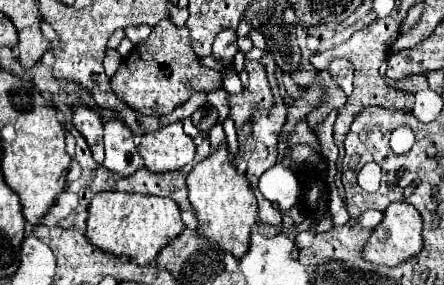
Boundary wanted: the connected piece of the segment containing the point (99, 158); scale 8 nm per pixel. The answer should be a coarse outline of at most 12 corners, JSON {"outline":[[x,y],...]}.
{"outline":[[74,107],[72,123],[94,161],[104,161],[102,125],[92,109]]}

